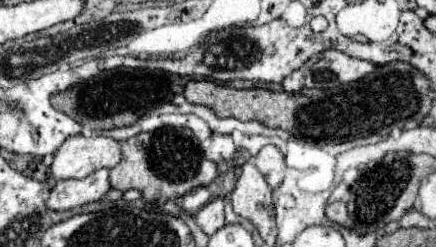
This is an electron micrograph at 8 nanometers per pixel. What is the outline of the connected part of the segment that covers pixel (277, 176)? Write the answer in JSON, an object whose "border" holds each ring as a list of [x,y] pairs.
{"border":[[[267,145],[259,151],[259,155],[253,159],[257,169],[263,173],[267,183],[271,185],[272,191],[275,191],[285,177],[285,157],[275,145]]]}

